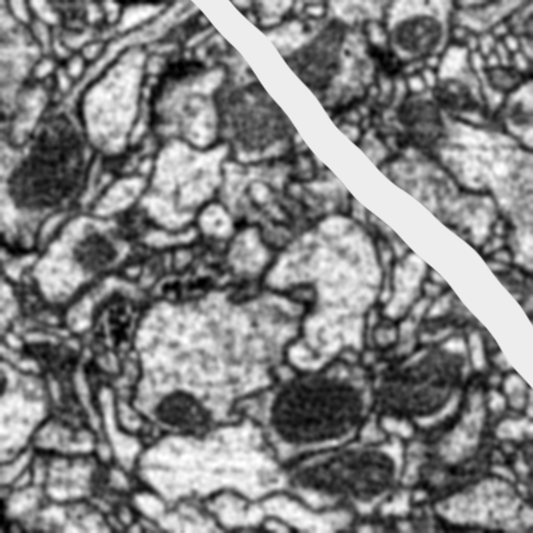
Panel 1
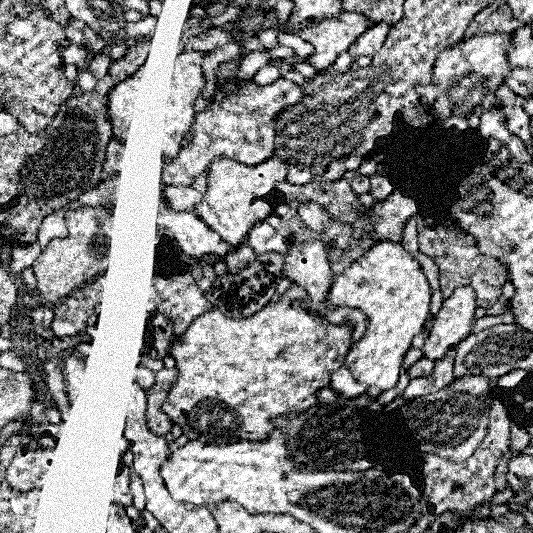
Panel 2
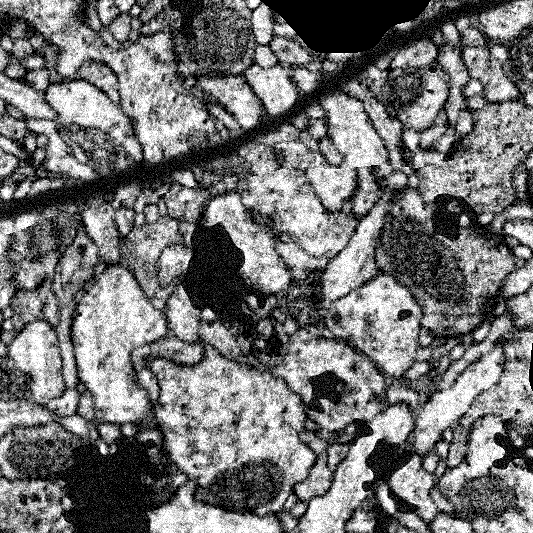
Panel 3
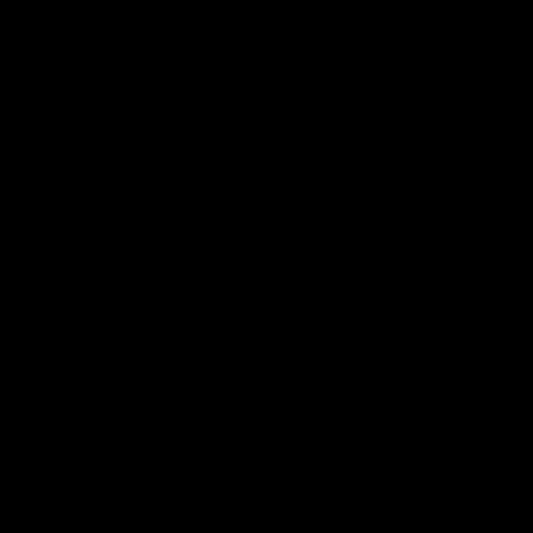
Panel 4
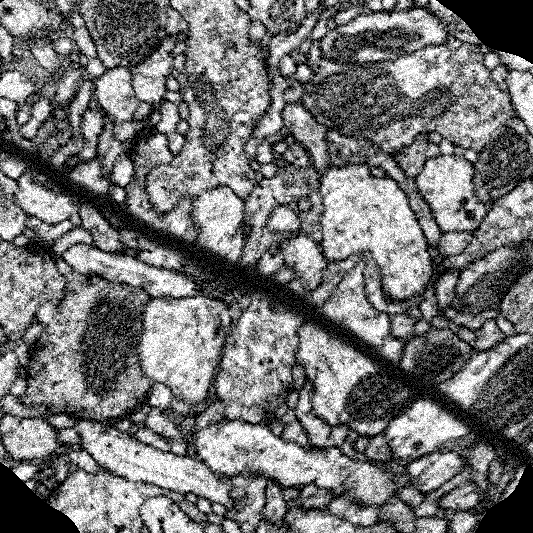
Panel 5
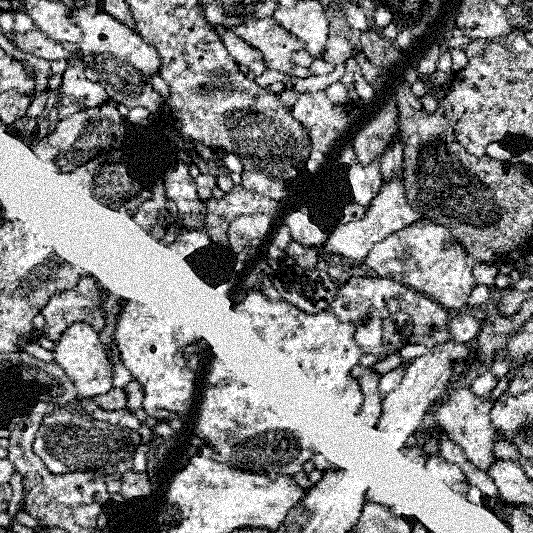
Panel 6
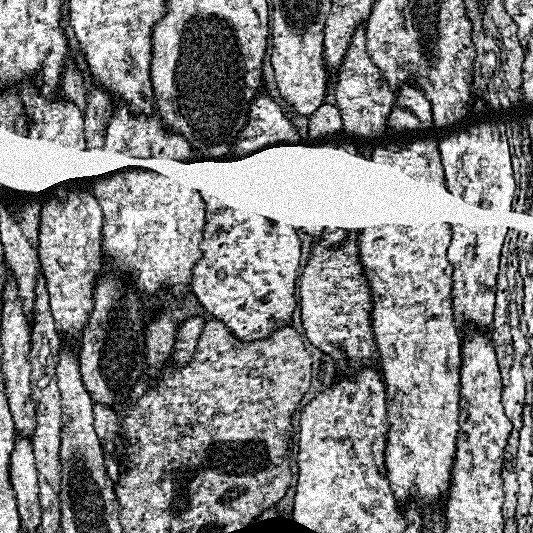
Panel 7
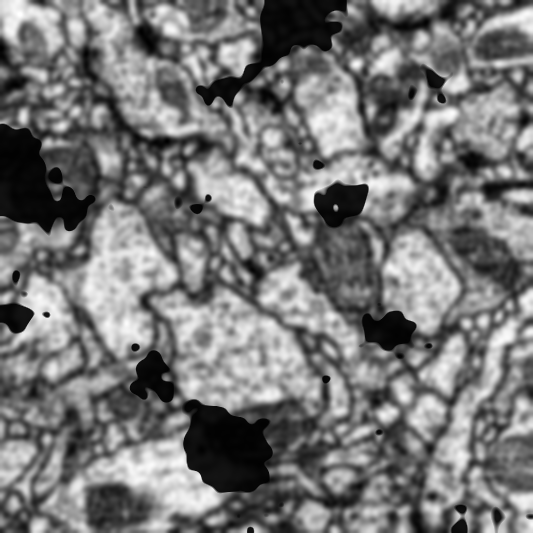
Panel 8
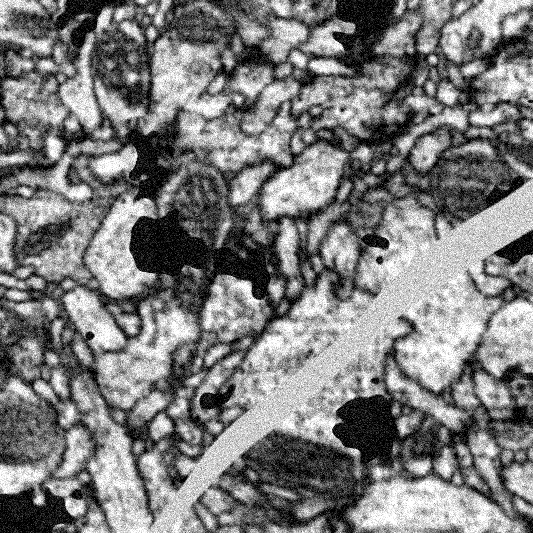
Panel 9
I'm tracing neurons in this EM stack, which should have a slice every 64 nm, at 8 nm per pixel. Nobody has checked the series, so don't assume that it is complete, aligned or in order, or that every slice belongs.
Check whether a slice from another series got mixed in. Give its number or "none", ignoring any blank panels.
7

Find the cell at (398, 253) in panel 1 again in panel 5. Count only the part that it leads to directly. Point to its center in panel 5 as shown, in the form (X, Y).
(411, 159)

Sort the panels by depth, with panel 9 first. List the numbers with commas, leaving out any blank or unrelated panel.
9, 8, 5, 3, 6, 2, 1

